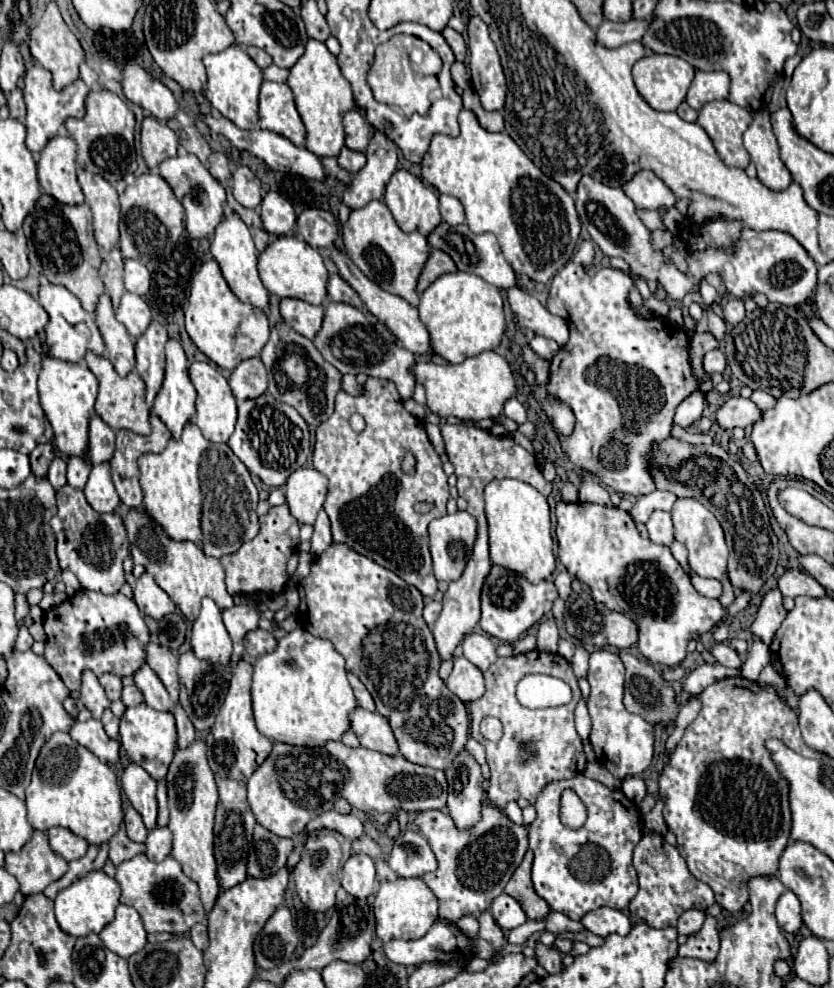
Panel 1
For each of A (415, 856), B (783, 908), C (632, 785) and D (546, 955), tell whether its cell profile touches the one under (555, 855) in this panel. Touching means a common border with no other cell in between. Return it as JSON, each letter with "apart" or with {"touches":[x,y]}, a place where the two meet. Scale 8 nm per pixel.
{"A":"apart","B":"apart","C":{"touches":[628,797]},"D":"apart"}

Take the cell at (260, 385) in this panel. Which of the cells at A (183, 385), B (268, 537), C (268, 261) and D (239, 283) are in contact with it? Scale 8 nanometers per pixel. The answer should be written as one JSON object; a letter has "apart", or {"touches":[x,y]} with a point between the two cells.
{"A":"apart","B":"apart","C":"apart","D":"apart"}

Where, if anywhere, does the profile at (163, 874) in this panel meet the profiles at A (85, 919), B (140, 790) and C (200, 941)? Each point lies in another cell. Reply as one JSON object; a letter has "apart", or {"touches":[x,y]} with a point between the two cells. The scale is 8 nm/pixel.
{"A":{"touches":[119,888]},"B":"apart","C":{"touches":[194,925]}}

